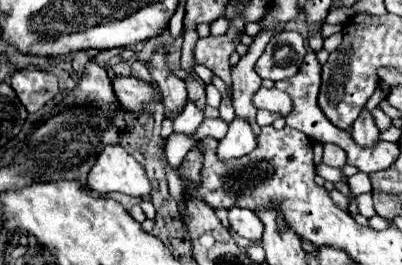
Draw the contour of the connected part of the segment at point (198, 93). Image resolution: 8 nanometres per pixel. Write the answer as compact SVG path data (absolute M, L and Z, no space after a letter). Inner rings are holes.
M186 79L188 85L188 99L194 99L198 103L200 109L204 109L206 105L206 97L204 97L204 83L194 81L194 79Z

